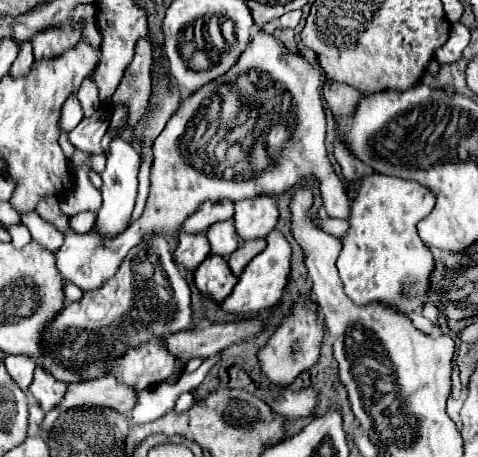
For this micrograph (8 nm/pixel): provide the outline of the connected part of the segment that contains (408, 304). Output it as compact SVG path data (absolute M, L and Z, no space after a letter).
M378 172L348 182L348 192L354 192L354 198L350 198L350 216L348 216L350 228L340 238L342 252L336 262L336 268L344 282L346 296L350 296L352 302L362 306L370 302L380 302L406 316L416 310L422 310L424 304L428 302L430 276L434 272L436 262L428 246L420 240L416 226L434 210L436 194L428 186L420 186L414 180L384 176Z

